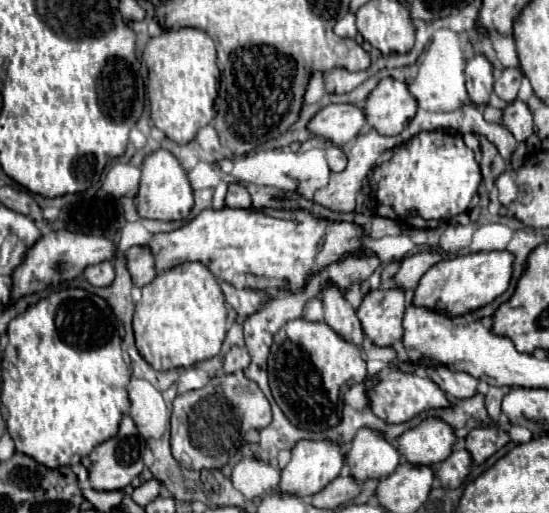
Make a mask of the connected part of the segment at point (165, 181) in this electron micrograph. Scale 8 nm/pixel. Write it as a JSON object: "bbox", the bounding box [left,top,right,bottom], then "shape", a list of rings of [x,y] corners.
{"bbox":[137,150,193,220],"shape":[[[157,150],[151,156],[145,158],[143,170],[141,170],[141,184],[137,192],[137,210],[141,218],[149,220],[187,220],[191,208],[193,208],[193,188],[189,184],[187,172],[183,170],[181,162],[167,150]]]}

